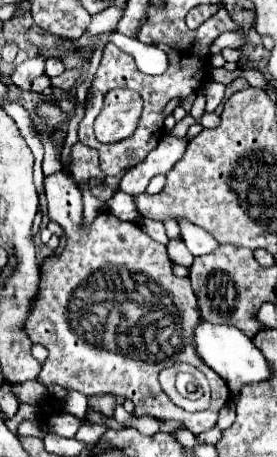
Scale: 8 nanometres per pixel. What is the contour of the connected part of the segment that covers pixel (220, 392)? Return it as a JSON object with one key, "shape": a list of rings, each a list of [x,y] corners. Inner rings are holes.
{"shape":[[[59,170],[45,176],[47,216],[55,220],[67,234],[67,246],[59,256],[49,256],[39,266],[39,288],[25,318],[25,330],[31,342],[49,350],[49,356],[37,380],[45,386],[59,384],[67,390],[77,390],[85,396],[117,394],[127,396],[135,404],[135,416],[153,416],[157,420],[177,420],[193,434],[215,428],[217,412],[229,402],[229,388],[211,368],[207,368],[193,352],[191,328],[199,322],[197,300],[187,278],[177,278],[171,272],[171,260],[163,244],[147,236],[139,224],[123,222],[109,210],[99,212],[89,230],[83,230],[83,202],[75,180]],[[175,362],[197,364],[211,384],[211,406],[203,412],[185,412],[175,406],[159,386],[159,372]]]}

